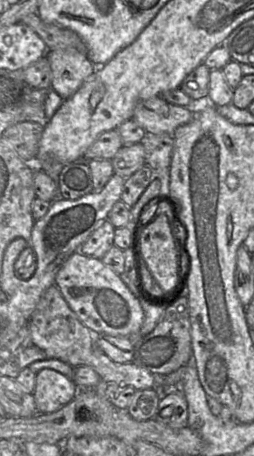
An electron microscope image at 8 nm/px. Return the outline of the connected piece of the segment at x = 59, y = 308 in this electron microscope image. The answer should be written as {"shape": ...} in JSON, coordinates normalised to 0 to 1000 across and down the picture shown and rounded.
{"shape":[[[220,623],[197,627],[169,643],[118,697],[110,715],[130,752],[165,765],[193,787],[232,787],[287,805],[366,805],[394,822],[406,842],[500,844],[535,855],[618,849],[618,827],[579,809],[524,794],[457,796],[378,761],[378,737],[272,673]]]}

